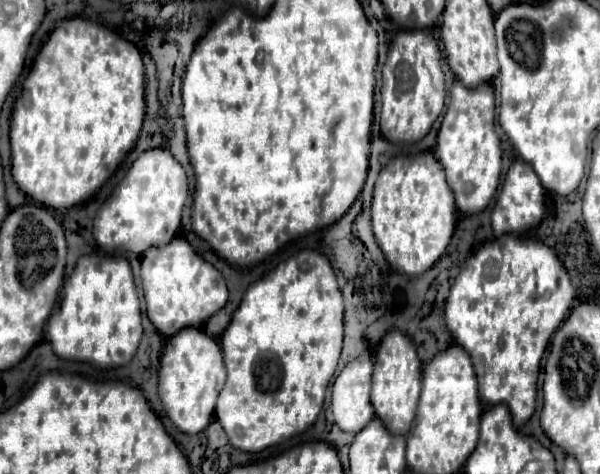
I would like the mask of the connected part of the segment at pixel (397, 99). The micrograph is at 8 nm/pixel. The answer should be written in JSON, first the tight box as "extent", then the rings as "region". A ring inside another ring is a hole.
{"extent":[382,29,444,141],"region":[[[426,29],[400,31],[390,43],[382,69],[382,135],[390,141],[422,139],[444,109],[444,73],[438,41]]]}

